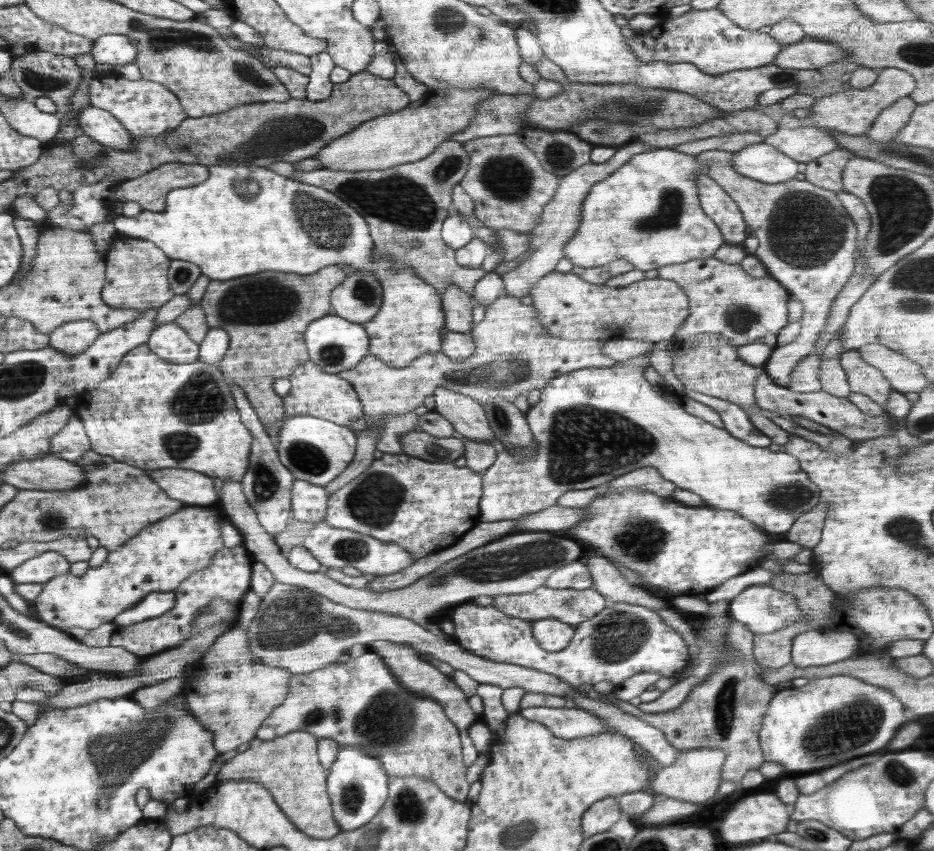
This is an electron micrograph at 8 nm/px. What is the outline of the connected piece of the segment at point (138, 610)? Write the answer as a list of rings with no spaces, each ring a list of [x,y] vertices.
[[[152,591],[138,603],[126,608],[113,620],[114,626],[124,627],[167,613],[174,606],[174,592]]]

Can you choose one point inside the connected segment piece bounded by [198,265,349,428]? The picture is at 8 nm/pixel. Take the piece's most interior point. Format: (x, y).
(266, 315)

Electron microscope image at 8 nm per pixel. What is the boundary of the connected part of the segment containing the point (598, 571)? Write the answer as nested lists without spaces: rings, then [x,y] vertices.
[[[590,548],[583,549],[581,558],[586,562],[592,578],[592,589],[605,596],[609,603],[628,602],[646,607],[654,612],[660,608],[670,608],[669,600],[656,598],[644,588],[630,586],[617,566],[606,559],[600,551]]]

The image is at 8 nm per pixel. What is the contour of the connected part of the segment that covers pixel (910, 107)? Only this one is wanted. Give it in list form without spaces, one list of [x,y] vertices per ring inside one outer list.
[[[910,96],[894,102],[878,114],[874,124],[866,132],[866,137],[874,141],[896,140],[896,133],[908,123],[916,105],[916,102]]]

